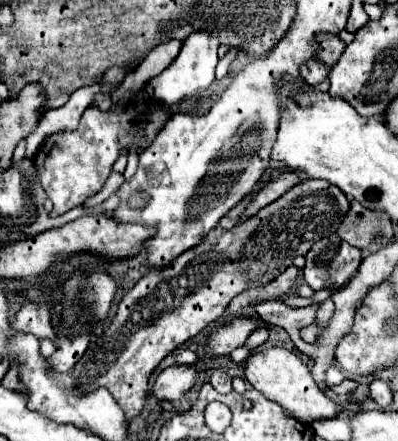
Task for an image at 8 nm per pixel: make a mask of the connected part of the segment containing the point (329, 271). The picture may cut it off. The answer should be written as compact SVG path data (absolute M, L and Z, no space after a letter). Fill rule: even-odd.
M321 239L309 249L305 259L305 283L319 291L327 287L345 287L361 265L363 255L357 247L351 247L341 239Z

